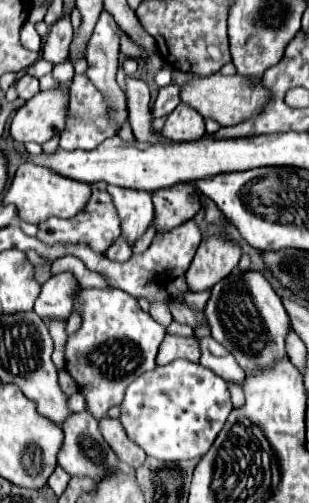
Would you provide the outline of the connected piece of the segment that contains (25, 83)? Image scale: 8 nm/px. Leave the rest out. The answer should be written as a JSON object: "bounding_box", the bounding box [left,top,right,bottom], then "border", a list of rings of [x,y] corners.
{"bounding_box":[16,74,40,100],"border":[[[24,74],[22,78],[16,80],[16,92],[18,92],[18,98],[22,98],[22,100],[30,100],[34,94],[40,92],[40,84],[38,84],[36,78]]]}

